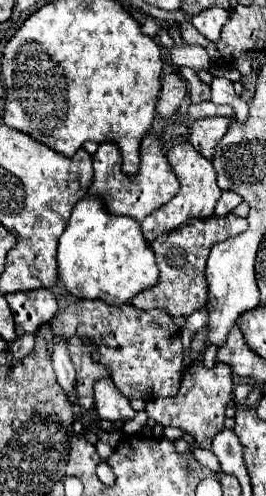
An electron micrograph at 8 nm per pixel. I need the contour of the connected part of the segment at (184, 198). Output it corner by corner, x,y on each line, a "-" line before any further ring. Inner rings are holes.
177,143
173,149
167,151
169,157
169,165
173,175
177,175
177,181
181,185
179,193
165,205
161,205
157,211
153,211
143,223
141,223
141,231
147,243
151,243
153,239
157,239
161,233
173,231
179,225
191,221
191,219
205,219
213,215
213,209
217,205
217,199
221,197
221,189
217,187
215,181
215,169
211,165
209,159
205,159
201,153
197,153
191,143

